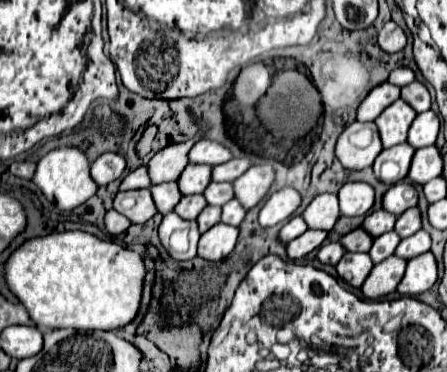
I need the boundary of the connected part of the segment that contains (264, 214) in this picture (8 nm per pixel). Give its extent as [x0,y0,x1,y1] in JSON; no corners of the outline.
[258,187,300,229]

